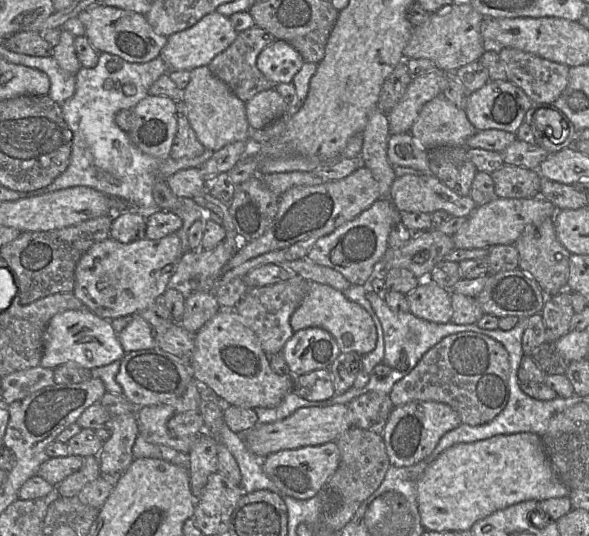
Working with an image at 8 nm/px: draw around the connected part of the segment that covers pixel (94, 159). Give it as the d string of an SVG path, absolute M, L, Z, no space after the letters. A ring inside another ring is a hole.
M108 52L99 53L95 67L81 67L75 75L74 95L61 105L64 120L73 133L68 167L48 186L29 192L50 193L75 186L86 186L107 196L121 198L143 213L157 210L152 193L157 177L167 179L179 170L200 167L213 155L211 150L205 149L203 154L194 158L159 159L138 149L128 133L116 124L115 114L121 109L133 109L148 95L152 83L168 71L160 55L145 63L135 63ZM127 83L135 86L134 94L125 94L123 88Z

